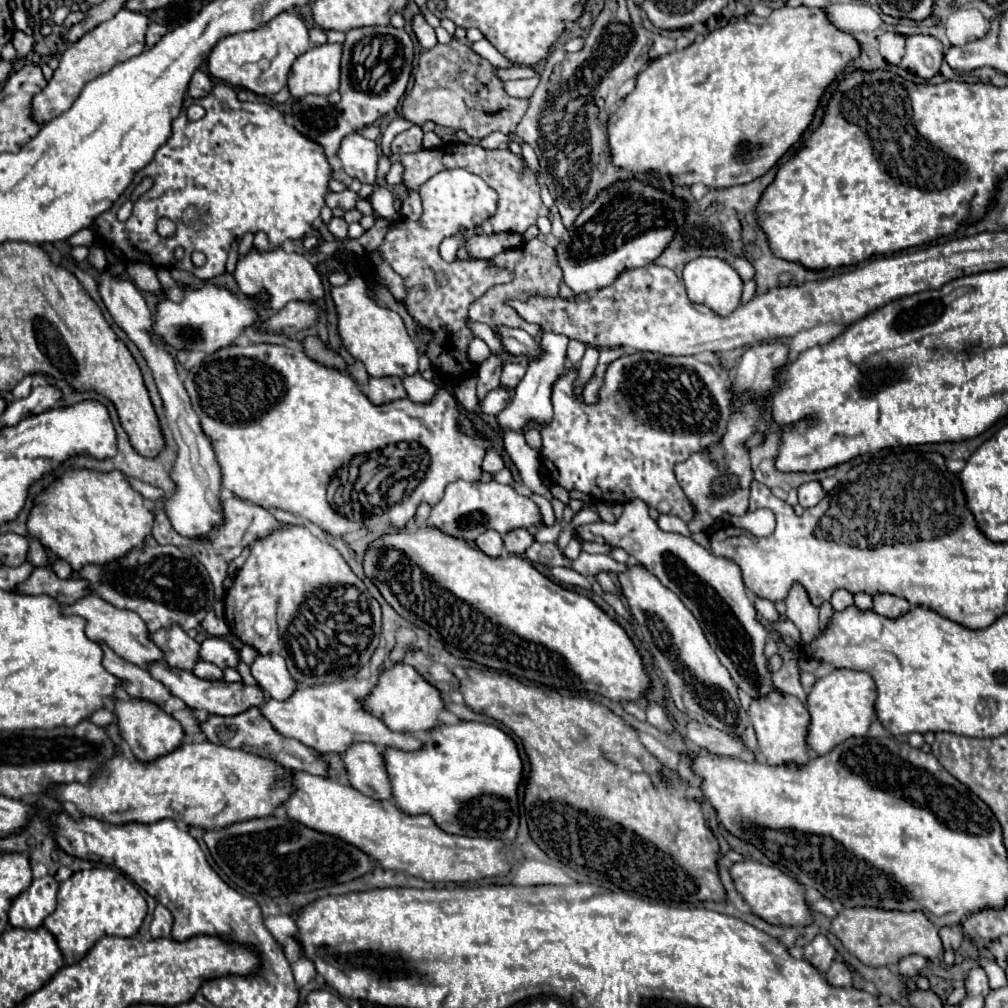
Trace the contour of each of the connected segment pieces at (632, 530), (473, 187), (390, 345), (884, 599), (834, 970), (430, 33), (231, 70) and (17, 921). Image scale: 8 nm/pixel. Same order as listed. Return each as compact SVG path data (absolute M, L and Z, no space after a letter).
M638 498L624 504L624 512L614 524L600 520L576 526L574 536L578 536L580 540L610 544L626 550L630 558L642 564L668 590L672 590L686 604L686 608L692 610L720 662L728 668L736 686L744 690L750 698L762 698L776 690L772 684L772 672L766 670L768 656L764 654L770 632L758 620L758 612L744 588L742 574L736 562L724 556L714 556L692 538L660 530L656 520L650 518L646 502Z
M462 168L438 172L420 186L418 194L424 206L420 220L410 222L400 218L394 222L376 252L396 274L402 276L406 288L406 300L402 304L406 306L408 314L416 324L424 326L424 330L432 334L432 340L426 344L426 356L430 358L432 366L442 374L462 378L470 374L472 368L476 370L476 364L472 364L468 358L468 344L474 338L472 330L468 328L468 306L484 296L484 292L492 286L512 282L514 272L496 266L490 260L478 258L456 258L454 262L446 262L440 256L440 244L444 238L480 228L486 218L492 218L496 214L498 194L480 176Z
M360 276L350 278L344 286L334 286L332 298L338 310L338 332L342 344L356 360L366 366L370 376L406 378L418 372L418 348L408 336L402 318L388 308L380 308L368 296L368 288Z
M876 594L874 596L874 612L884 618L896 620L896 618L904 616L908 610L910 610L910 604L904 598L890 596L890 594Z
M842 960L832 962L830 970L826 972L826 980L828 980L830 986L842 986L842 988L852 986L852 974L850 974L848 966Z
M422 14L414 16L414 24L412 26L414 26L414 34L416 34L416 38L418 38L418 42L420 42L422 48L434 48L438 44L434 28L424 20Z
M282 12L256 30L222 38L208 56L208 72L230 86L242 86L260 96L274 96L286 86L292 62L308 48L310 40L302 18L294 12Z
M52 876L34 880L10 906L8 920L16 928L40 928L44 918L56 908L58 882Z

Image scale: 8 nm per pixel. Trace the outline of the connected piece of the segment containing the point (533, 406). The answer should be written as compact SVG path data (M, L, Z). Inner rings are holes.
M542 332L538 344L540 344L540 354L536 358L528 360L528 364L526 364L526 376L516 386L512 402L496 416L500 426L512 428L516 432L522 432L522 426L528 420L532 420L536 424L536 428L540 428L540 424L544 424L544 422L548 422L552 418L552 404L550 404L552 384L554 384L556 376L560 376L560 372L566 366L568 336L562 336L562 334L556 334L556 332Z

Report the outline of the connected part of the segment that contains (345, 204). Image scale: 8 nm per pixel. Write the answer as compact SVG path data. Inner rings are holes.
M344 190L344 192L328 192L328 194L326 194L326 206L350 210L350 208L354 208L356 196L358 196L358 194L352 192L352 190Z

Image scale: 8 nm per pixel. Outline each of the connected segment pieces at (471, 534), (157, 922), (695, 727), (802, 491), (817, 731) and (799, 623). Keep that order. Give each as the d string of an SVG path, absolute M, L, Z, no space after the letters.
M456 480L446 486L446 492L442 500L432 506L432 512L428 516L428 526L442 530L448 536L462 538L466 542L474 542L478 534L484 534L486 530L496 530L498 534L508 534L516 528L532 528L532 526L544 526L538 506L518 494L512 486L498 484L496 480L490 482L466 482Z
M156 904L152 924L150 924L152 938L170 938L170 930L172 930L172 914L168 912L166 906Z
M690 720L686 724L686 738L690 740L690 744L698 750L708 750L712 754L720 754L720 756L732 756L742 752L746 746L742 742L742 738L734 738L728 736L726 732L720 732L712 726L700 724L696 720Z
M808 482L808 484L802 484L798 488L798 500L800 500L800 506L802 508L816 506L824 496L826 496L826 492L820 486L820 482Z
M836 668L824 678L816 680L808 694L808 710L810 710L810 728L808 728L808 746L818 754L828 754L836 744L852 736L866 736L872 720L876 718L874 702L876 702L876 684L870 674Z
M800 584L792 586L792 592L786 598L786 608L786 616L800 630L804 646L822 636L822 628L818 624L818 608L810 604L808 594L804 592L804 588L800 588Z

